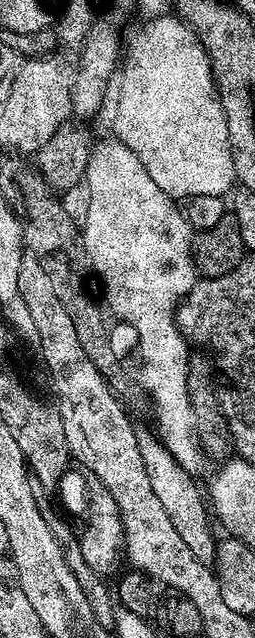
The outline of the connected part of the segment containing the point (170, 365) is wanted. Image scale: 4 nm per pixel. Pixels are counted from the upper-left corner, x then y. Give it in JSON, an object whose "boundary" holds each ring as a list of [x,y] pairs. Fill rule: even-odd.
{"boundary":[[[117,136],[109,137],[103,142],[95,141],[88,156],[84,190],[90,193],[90,199],[86,202],[86,223],[81,223],[80,237],[93,273],[94,270],[98,273],[99,280],[108,289],[118,290],[114,302],[138,333],[138,346],[142,349],[142,382],[158,405],[159,424],[166,426],[173,418],[190,418],[186,377],[192,350],[186,337],[178,331],[176,307],[183,286],[174,274],[184,273],[186,266],[188,270],[191,265],[192,231],[179,203],[170,198],[168,192],[152,180],[152,176],[148,176],[148,168],[140,164],[140,156],[136,156],[136,152],[132,152],[132,148],[128,148],[128,144],[121,142]]]}

